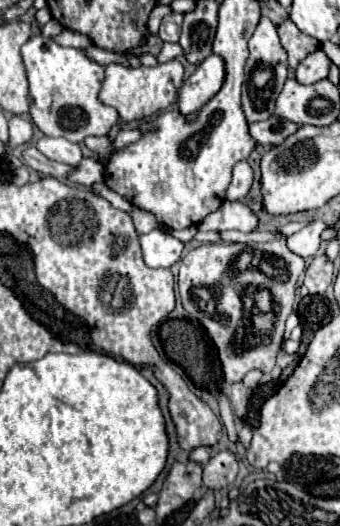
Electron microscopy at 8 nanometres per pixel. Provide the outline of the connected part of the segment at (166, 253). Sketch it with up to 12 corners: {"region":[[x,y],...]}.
{"region":[[164,230],[140,236],[144,262],[170,268],[184,242]]}

